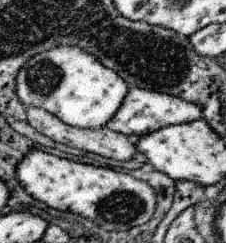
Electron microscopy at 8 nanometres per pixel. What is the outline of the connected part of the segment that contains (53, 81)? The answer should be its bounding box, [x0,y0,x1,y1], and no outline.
[17,46,129,128]

